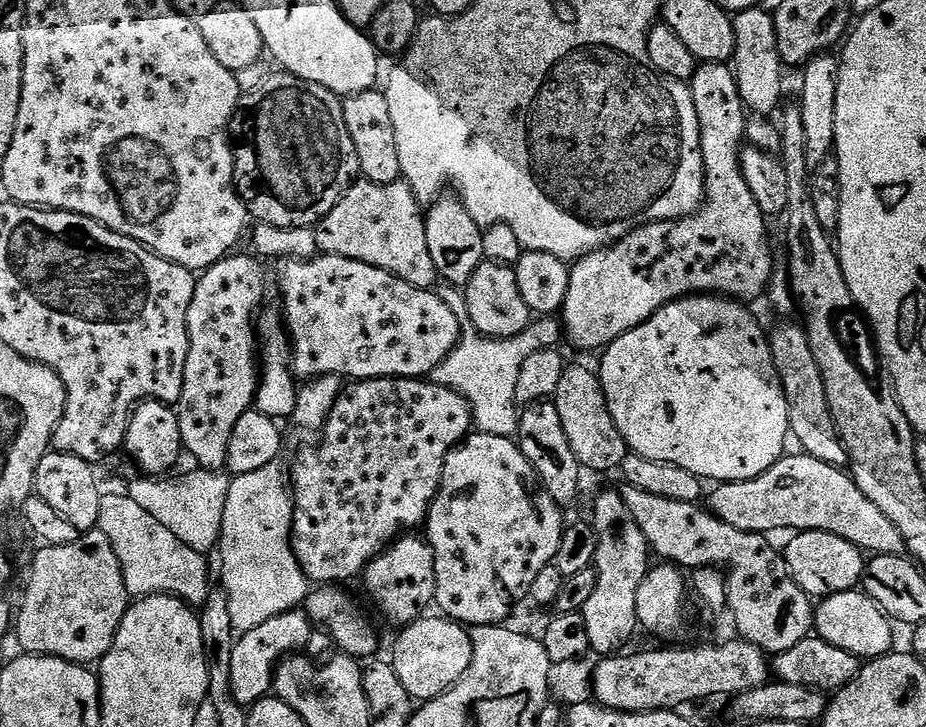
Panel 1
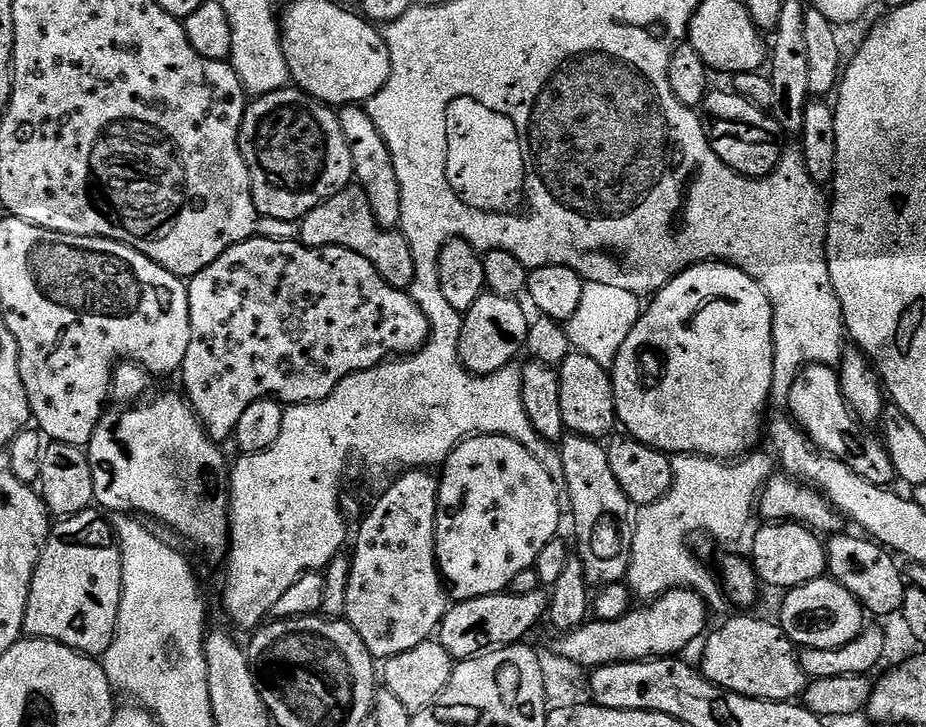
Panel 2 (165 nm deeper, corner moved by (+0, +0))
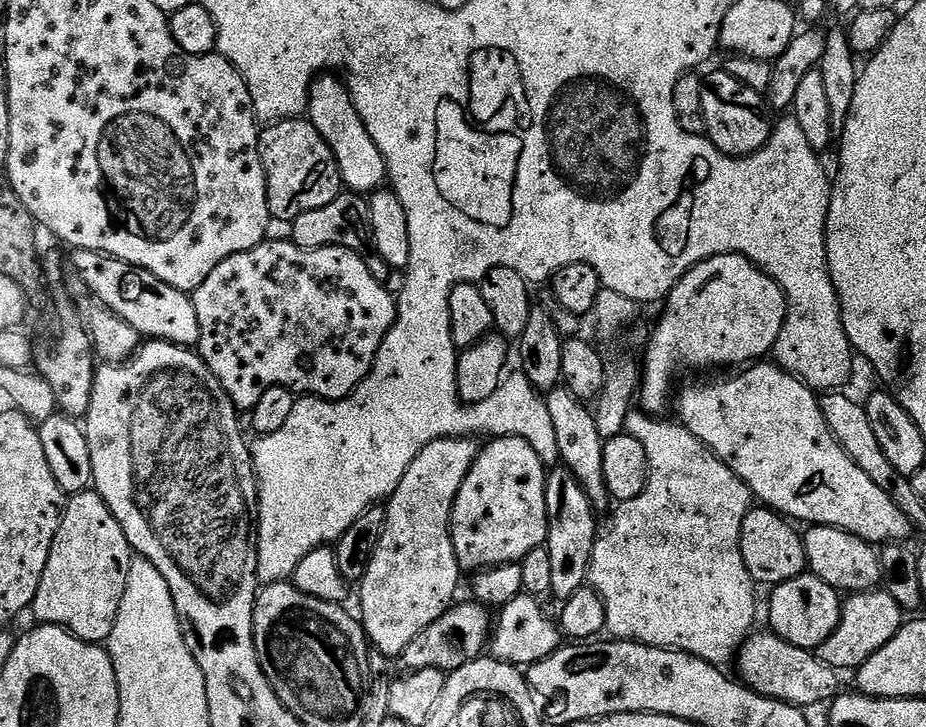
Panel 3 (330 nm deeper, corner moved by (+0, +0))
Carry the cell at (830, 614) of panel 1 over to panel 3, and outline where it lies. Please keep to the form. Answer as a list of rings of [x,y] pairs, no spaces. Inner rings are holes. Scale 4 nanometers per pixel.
[[[805,574],[798,578],[790,578],[790,582],[782,582],[771,589],[772,597],[768,600],[768,620],[771,631],[786,642],[799,648],[819,649],[840,621],[842,596],[837,589],[830,587],[822,578]]]

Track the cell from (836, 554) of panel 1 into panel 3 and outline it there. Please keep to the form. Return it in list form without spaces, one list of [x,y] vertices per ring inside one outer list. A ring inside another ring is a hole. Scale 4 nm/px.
[[[768,506],[753,507],[742,522],[742,562],[746,562],[746,570],[750,570],[757,585],[775,586],[782,582],[790,582],[790,578],[805,575],[808,559],[804,549],[803,535],[795,532],[793,525],[779,512],[772,511]]]

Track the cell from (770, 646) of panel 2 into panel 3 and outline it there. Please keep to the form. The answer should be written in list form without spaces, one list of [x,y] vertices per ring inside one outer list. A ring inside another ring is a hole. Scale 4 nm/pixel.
[[[771,630],[753,631],[740,646],[739,660],[739,679],[769,700],[783,700],[805,708],[819,700],[831,701],[841,691],[841,673],[837,669],[821,662],[815,651],[794,646]]]

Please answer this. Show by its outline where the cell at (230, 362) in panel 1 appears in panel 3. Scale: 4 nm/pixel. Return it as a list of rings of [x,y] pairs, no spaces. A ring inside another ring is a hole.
[[[267,241],[246,250],[242,254],[234,254],[226,258],[191,293],[194,302],[194,310],[198,314],[198,330],[200,342],[198,351],[200,357],[206,362],[206,366],[218,378],[222,390],[231,398],[232,404],[238,410],[251,410],[262,398],[262,394],[271,388],[289,388],[293,394],[307,394],[321,400],[344,400],[351,396],[356,387],[370,374],[374,358],[386,338],[386,334],[392,328],[396,320],[397,297],[384,289],[382,281],[374,278],[374,274],[368,269],[367,259],[359,252],[351,252],[349,248],[300,248],[297,244],[286,241]]]

